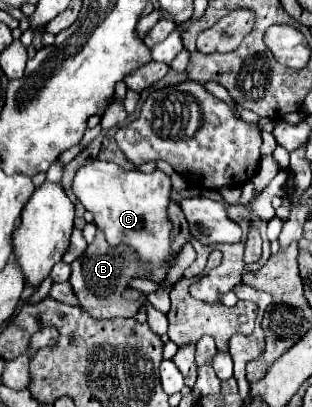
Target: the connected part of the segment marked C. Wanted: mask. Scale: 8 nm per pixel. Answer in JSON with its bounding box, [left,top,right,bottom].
[74,160,172,269]

